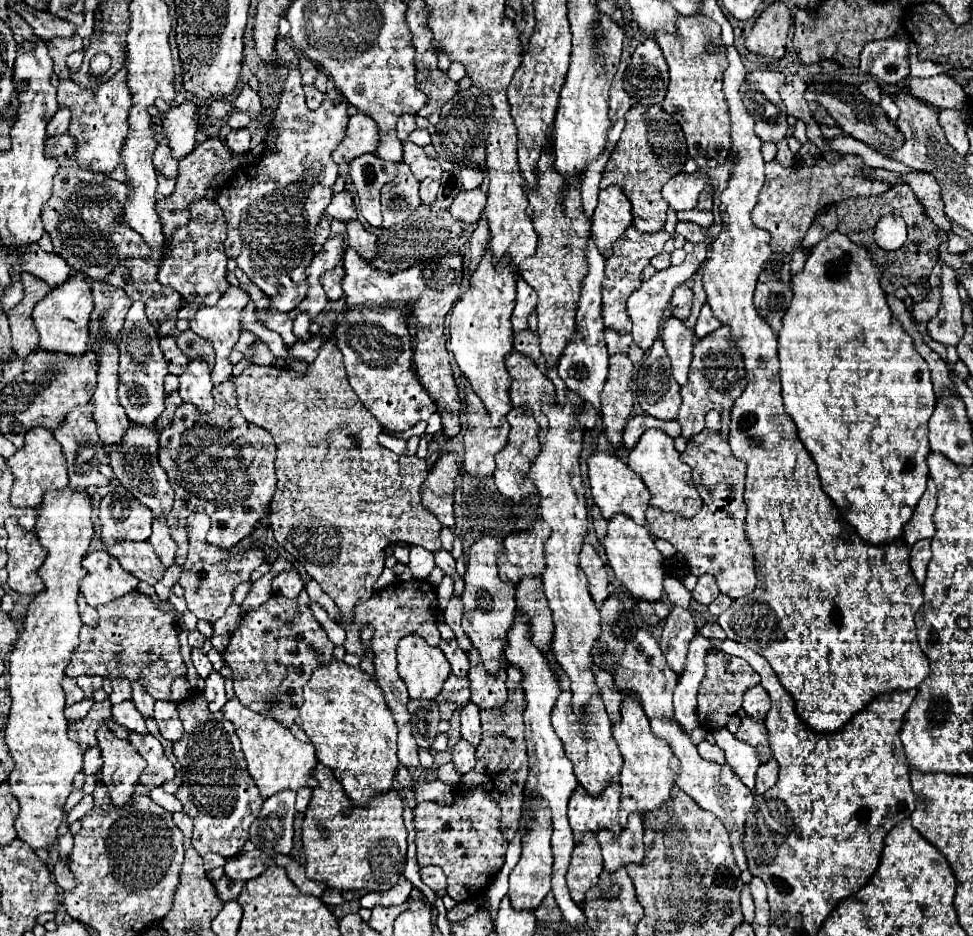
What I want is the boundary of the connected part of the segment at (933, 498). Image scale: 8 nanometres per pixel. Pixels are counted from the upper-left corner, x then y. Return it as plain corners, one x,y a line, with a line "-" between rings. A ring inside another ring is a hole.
929,478
927,490
919,500
919,504
913,512
913,518
905,524
903,538
907,540
907,544
915,544
923,538
935,536
935,522
933,522
935,508
937,508
937,486
935,486
933,478

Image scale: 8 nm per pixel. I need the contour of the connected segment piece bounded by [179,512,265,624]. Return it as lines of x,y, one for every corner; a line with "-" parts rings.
191,512
187,518
187,536
189,536
189,554
183,564
179,584
185,590
185,600
189,610
207,622
215,622
225,614
233,602
235,588
249,580
249,574
265,562
265,552
259,546
251,546
243,552
233,552
231,548
221,548
207,542
207,532
211,528
209,516
205,512

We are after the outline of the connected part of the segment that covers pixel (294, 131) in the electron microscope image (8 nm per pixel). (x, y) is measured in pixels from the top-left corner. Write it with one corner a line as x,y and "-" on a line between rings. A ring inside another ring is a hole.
291,68
287,74
287,84
279,98
279,106
273,114
271,126
267,126
265,132
265,142
269,148
275,150
275,156
271,156
271,152
265,152
253,164
245,164
247,168
243,166
229,178
229,182
223,184
223,190
217,198
217,204
221,206
229,226
225,252
227,256
233,256
237,260
237,266
269,296
267,314
291,312
295,306
299,306
299,302
307,294
309,284
305,270
315,254
313,252
315,226
323,218
323,212
333,198
333,184
339,176
339,168
331,160
331,152
345,134
347,118
349,118
347,106
343,104
343,96
339,90
329,90
325,102
315,112
311,112
306,106
301,72
298,68

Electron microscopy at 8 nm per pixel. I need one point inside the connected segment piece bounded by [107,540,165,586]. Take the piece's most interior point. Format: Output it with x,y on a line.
139,558

